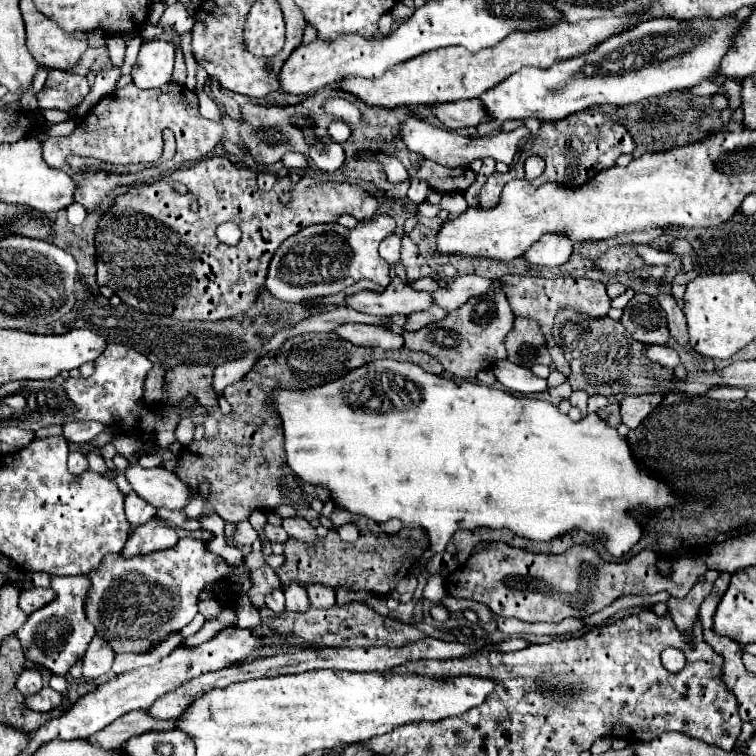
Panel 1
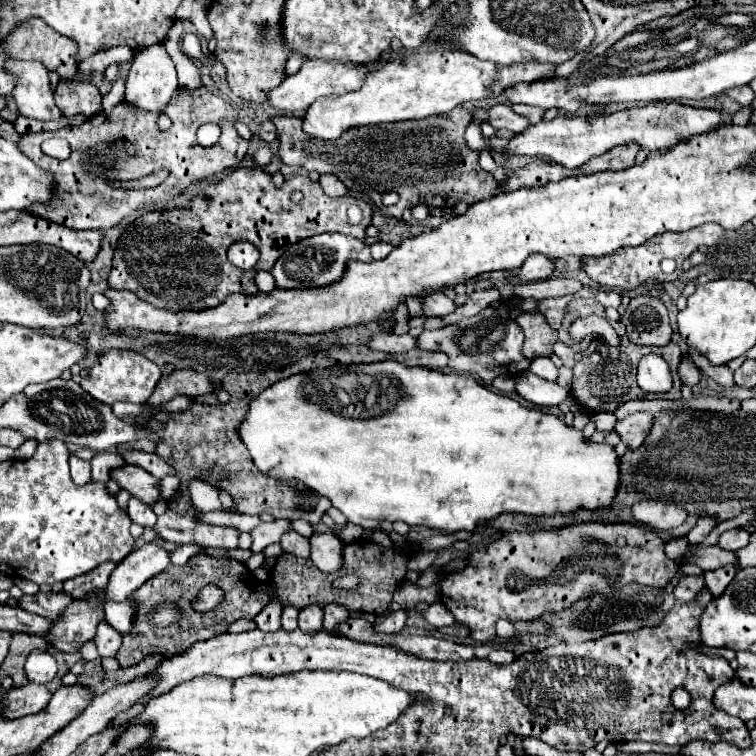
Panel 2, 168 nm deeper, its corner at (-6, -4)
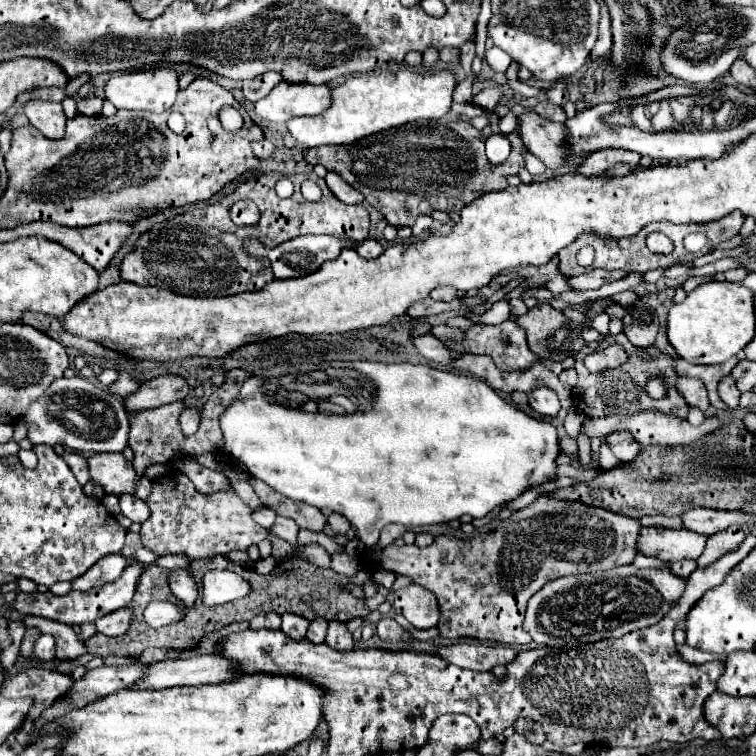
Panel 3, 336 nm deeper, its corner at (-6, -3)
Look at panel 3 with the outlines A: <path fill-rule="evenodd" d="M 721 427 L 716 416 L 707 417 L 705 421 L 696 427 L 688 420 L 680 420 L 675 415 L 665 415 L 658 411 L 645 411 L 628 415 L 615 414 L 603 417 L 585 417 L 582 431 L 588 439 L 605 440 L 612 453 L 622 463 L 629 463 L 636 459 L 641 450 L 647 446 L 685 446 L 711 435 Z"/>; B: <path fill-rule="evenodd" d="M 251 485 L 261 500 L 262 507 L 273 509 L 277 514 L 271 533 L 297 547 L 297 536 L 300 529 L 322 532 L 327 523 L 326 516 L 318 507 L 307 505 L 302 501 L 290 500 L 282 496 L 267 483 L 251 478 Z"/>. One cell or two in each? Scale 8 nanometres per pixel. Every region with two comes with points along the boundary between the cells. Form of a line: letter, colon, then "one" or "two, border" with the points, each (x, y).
A: two, border (605, 439), (610, 432), (627, 430), (643, 447)
B: two, border (277, 516), (290, 517), (301, 528)

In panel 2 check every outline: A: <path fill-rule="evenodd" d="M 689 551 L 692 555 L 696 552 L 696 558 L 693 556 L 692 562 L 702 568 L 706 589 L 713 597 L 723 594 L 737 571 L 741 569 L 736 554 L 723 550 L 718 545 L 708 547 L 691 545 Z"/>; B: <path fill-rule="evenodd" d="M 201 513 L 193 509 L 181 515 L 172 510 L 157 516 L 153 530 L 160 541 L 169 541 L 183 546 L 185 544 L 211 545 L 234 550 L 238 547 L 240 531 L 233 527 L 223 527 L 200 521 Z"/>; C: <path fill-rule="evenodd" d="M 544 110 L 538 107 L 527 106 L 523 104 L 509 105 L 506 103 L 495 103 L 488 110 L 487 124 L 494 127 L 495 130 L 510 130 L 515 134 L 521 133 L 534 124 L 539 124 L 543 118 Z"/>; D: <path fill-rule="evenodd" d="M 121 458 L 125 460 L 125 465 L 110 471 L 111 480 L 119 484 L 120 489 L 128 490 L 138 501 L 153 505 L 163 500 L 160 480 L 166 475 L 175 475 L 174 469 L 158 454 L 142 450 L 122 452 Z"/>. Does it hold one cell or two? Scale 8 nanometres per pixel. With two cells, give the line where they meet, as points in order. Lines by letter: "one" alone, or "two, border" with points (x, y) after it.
A: two, border (736, 571), (728, 564), (704, 572)
B: one
C: two, border (511, 105), (511, 109), (521, 114), (530, 125)
D: two, border (125, 465), (135, 464), (161, 478)

